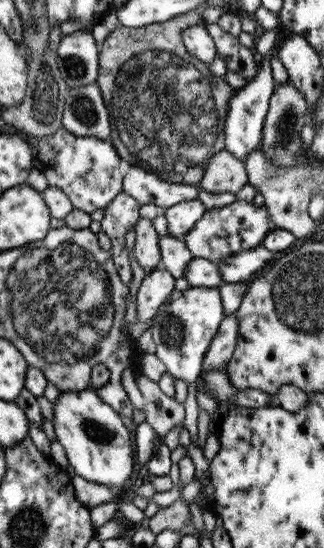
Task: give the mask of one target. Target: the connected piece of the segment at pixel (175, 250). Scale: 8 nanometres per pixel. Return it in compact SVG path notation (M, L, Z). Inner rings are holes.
M165 235L158 238L158 247L160 254L160 266L177 280L183 277L186 264L193 255L185 248L182 239Z

